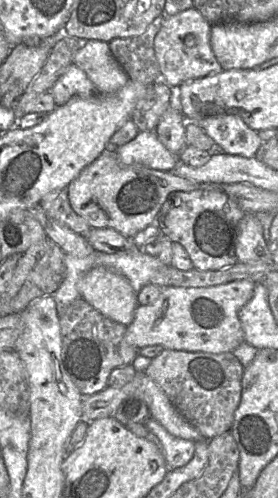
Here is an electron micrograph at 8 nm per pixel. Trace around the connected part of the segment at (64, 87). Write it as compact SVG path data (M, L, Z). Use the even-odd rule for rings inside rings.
M74 64L60 76L50 92L57 106L65 105L74 98L87 98L99 94L87 74Z

